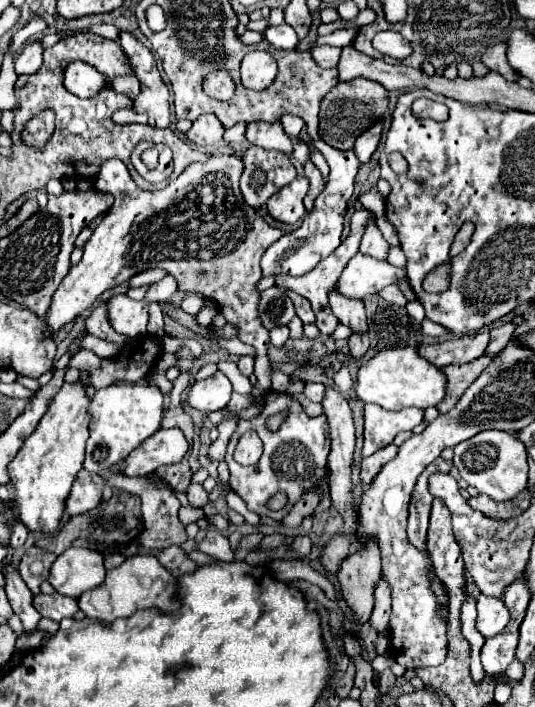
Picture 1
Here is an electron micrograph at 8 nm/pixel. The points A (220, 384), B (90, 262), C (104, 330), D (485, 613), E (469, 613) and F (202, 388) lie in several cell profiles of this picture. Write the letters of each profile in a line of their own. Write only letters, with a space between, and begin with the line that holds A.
A F
B
C
D
E

